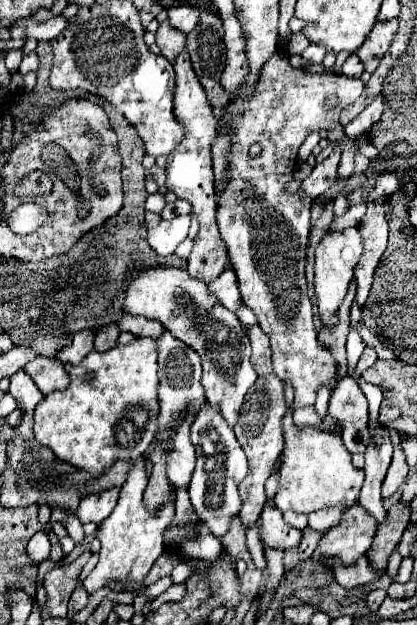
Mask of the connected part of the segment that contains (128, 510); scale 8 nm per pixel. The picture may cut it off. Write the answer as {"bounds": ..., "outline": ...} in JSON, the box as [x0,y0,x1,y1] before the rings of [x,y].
{"bounds":[83,456,175,594],"outline":[[[143,456],[129,460],[129,472],[125,476],[125,484],[121,486],[119,500],[115,510],[107,520],[103,520],[97,528],[97,540],[101,542],[99,550],[99,562],[93,568],[93,572],[83,580],[83,586],[89,594],[99,590],[109,580],[121,580],[121,582],[133,582],[141,584],[147,572],[151,570],[153,562],[163,552],[163,532],[171,524],[175,516],[175,502],[165,502],[157,512],[149,512],[143,504],[143,492],[149,484],[147,474],[147,460]]]}

